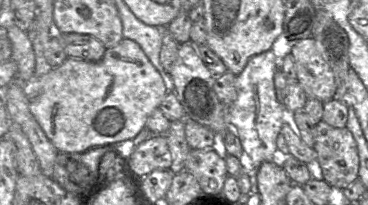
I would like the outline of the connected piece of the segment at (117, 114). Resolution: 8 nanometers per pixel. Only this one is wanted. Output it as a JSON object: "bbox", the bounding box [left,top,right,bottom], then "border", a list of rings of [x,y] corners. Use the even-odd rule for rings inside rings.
{"bbox":[23,38,168,153],"border":[[[123,38],[117,45],[106,48],[97,62],[66,58],[46,75],[32,76],[23,83],[29,108],[41,129],[60,153],[83,153],[87,150],[132,140],[145,126],[150,114],[158,108],[168,93],[165,82],[142,48],[134,40]]]}

